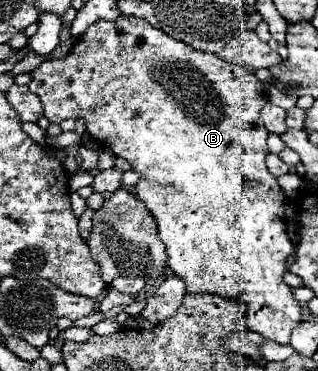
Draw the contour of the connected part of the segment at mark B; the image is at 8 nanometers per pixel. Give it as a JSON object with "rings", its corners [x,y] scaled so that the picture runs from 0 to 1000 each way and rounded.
{"rings":[[[377,46],[365,57],[308,57],[264,94],[252,94],[220,132],[214,154],[201,159],[164,159],[138,164],[119,186],[101,191],[101,218],[88,224],[94,245],[126,261],[138,283],[138,315],[157,332],[195,332],[208,321],[264,321],[277,342],[277,364],[314,391],[314,396],[352,396],[352,412],[365,423],[384,423],[409,439],[409,450],[440,466],[440,488],[421,504],[428,536],[440,536],[478,585],[491,590],[497,606],[497,633],[522,660],[522,682],[535,693],[528,714],[535,725],[585,757],[585,784],[591,790],[667,790],[717,806],[748,806],[767,817],[761,860],[755,876],[767,892],[799,892],[818,898],[830,914],[899,930],[912,919],[912,892],[950,865],[950,827],[925,806],[918,779],[893,763],[893,736],[899,736],[899,698],[925,682],[925,660],[899,633],[899,590],[893,590],[893,542],[899,526],[887,520],[868,477],[855,477],[836,456],[830,423],[849,412],[836,396],[843,353],[824,337],[818,299],[843,272],[836,245],[824,240],[818,218],[805,213],[799,186],[755,181],[736,170],[717,170],[667,143],[616,137],[604,121],[585,121],[572,111],[553,111],[547,100],[522,94],[509,78],[472,73],[453,51],[403,51]]]}

